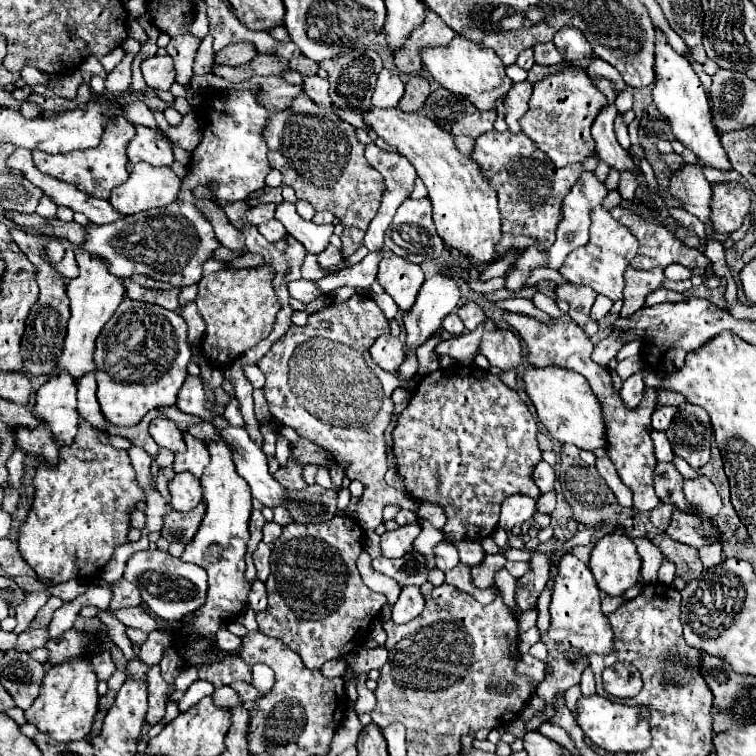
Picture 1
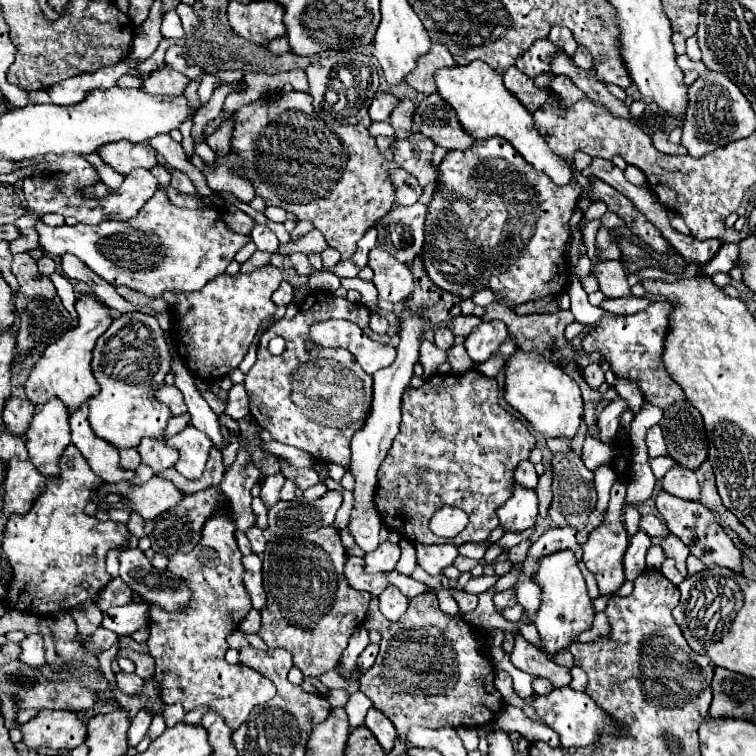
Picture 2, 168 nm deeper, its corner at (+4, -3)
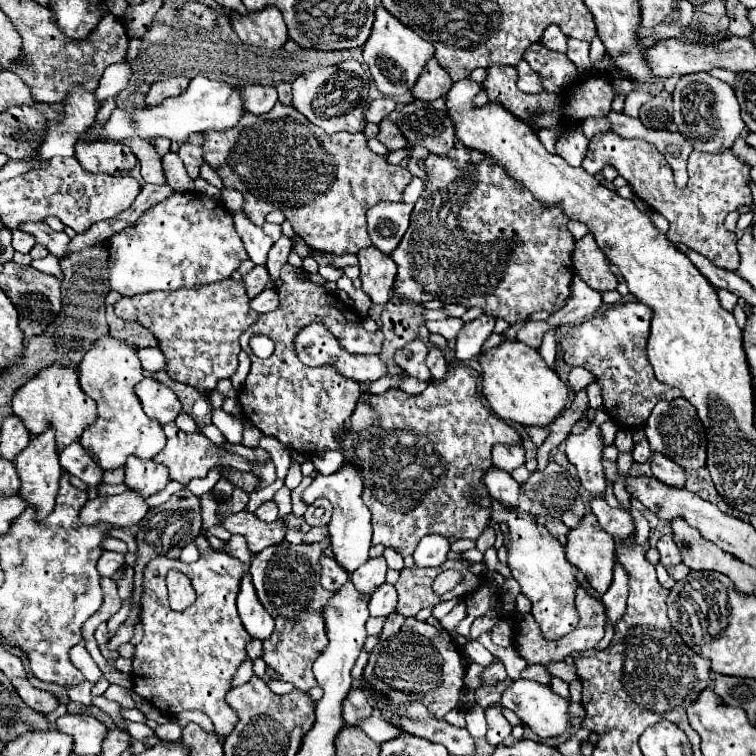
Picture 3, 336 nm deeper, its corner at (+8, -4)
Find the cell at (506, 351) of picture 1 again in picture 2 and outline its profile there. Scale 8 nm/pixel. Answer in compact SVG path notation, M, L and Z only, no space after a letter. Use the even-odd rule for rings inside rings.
M490 320L490 322L478 324L478 326L468 334L464 346L466 346L468 356L470 356L474 362L482 364L482 362L486 362L486 360L492 356L492 352L506 340L506 336L508 336L506 326L504 326L500 320Z

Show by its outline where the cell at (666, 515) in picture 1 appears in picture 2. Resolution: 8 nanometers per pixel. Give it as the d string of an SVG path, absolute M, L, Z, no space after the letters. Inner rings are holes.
M638 532L632 540L630 546L624 554L624 578L626 580L636 580L636 576L640 576L646 568L646 550L650 548L650 538L646 532Z

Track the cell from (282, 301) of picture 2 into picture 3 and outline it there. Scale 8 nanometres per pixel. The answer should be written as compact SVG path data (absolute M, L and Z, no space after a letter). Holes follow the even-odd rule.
M266 287L260 295L256 295L256 297L250 301L252 309L258 311L258 313L268 313L268 311L276 309L278 303L280 303L280 299L276 297L276 289L274 289L274 287Z

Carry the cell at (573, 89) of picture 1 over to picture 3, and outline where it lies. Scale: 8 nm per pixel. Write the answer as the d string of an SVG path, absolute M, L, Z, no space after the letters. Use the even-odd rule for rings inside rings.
M612 131L594 135L590 139L582 167L594 175L594 171L600 171L604 165L614 165L618 173L630 183L634 193L668 219L670 229L666 237L672 243L684 243L724 269L738 267L738 247L736 247L738 239L736 233L724 227L724 217L736 211L740 205L750 205L752 193L750 193L750 165L744 163L732 149L726 149L724 153L718 155L692 151L688 157L690 179L688 185L682 189L674 183L672 167L668 165L664 155L644 139L624 139Z

